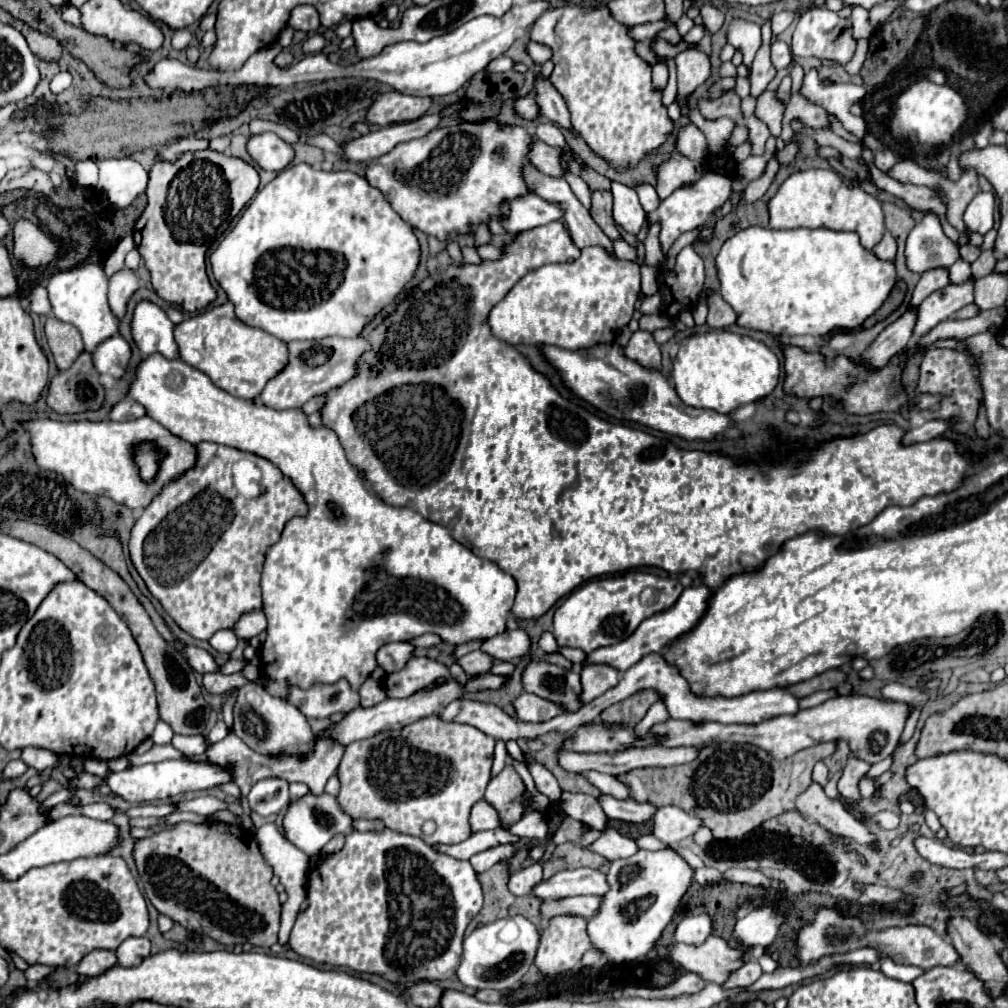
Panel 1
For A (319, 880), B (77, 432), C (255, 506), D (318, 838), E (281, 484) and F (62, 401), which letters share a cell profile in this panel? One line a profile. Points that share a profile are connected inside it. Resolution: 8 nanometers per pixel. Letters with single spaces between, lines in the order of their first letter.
A
B
C E
D
F

